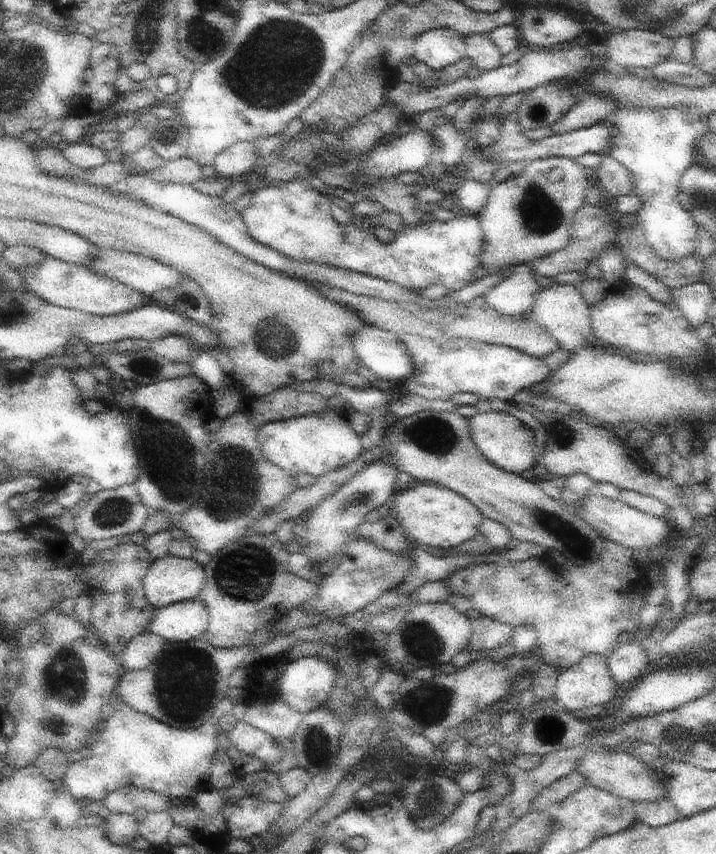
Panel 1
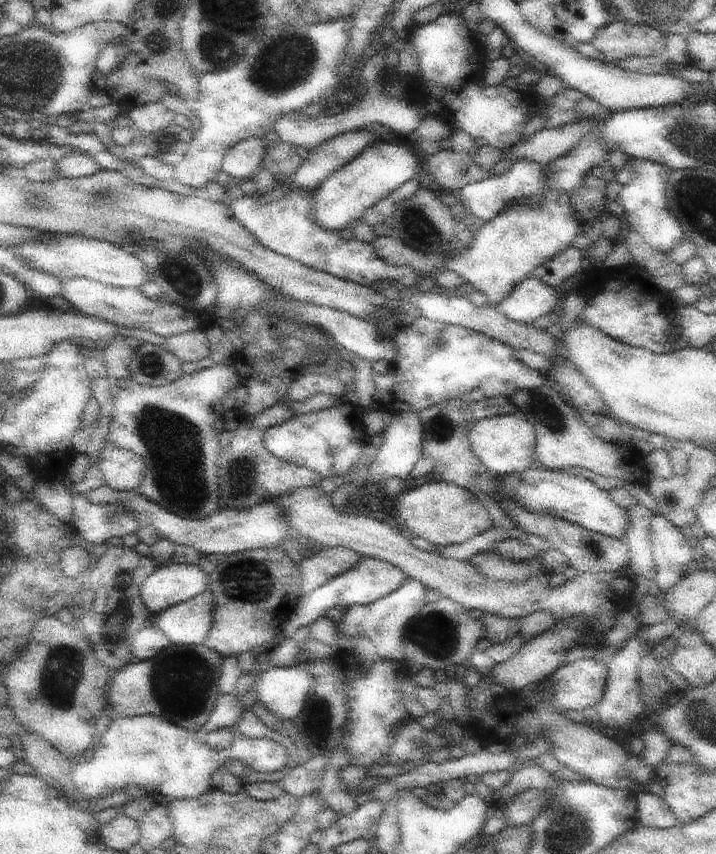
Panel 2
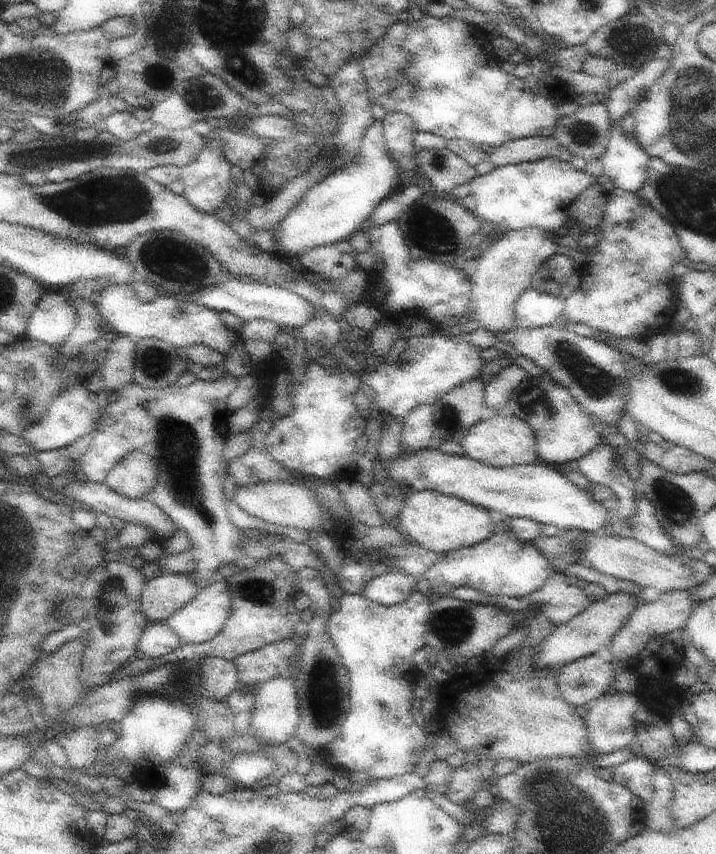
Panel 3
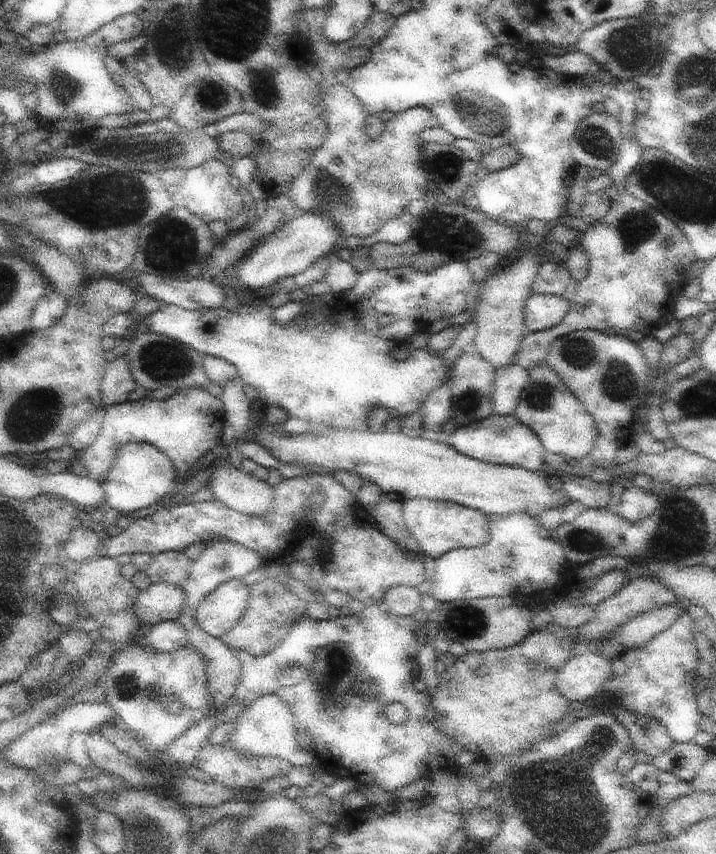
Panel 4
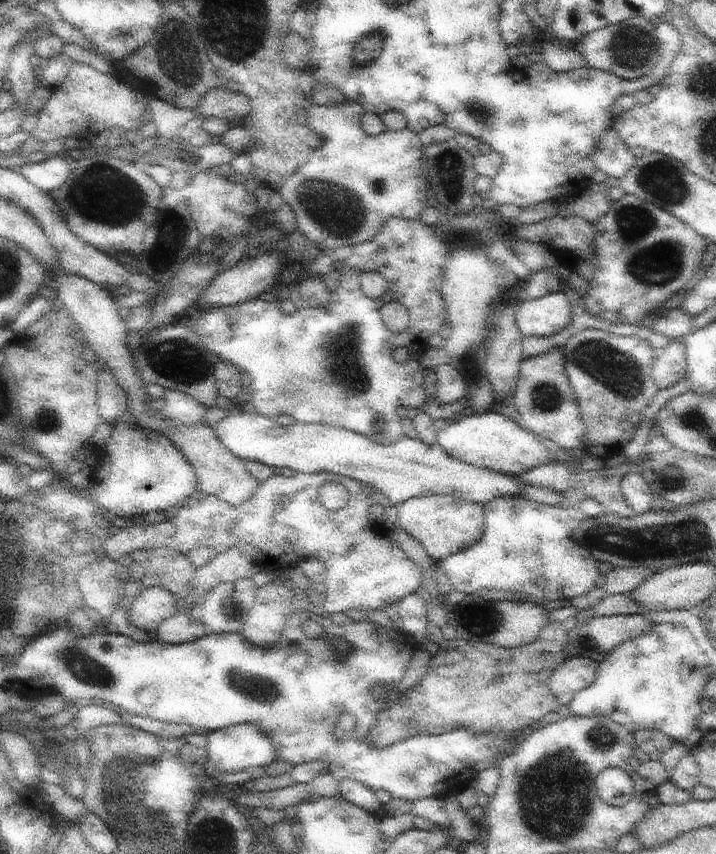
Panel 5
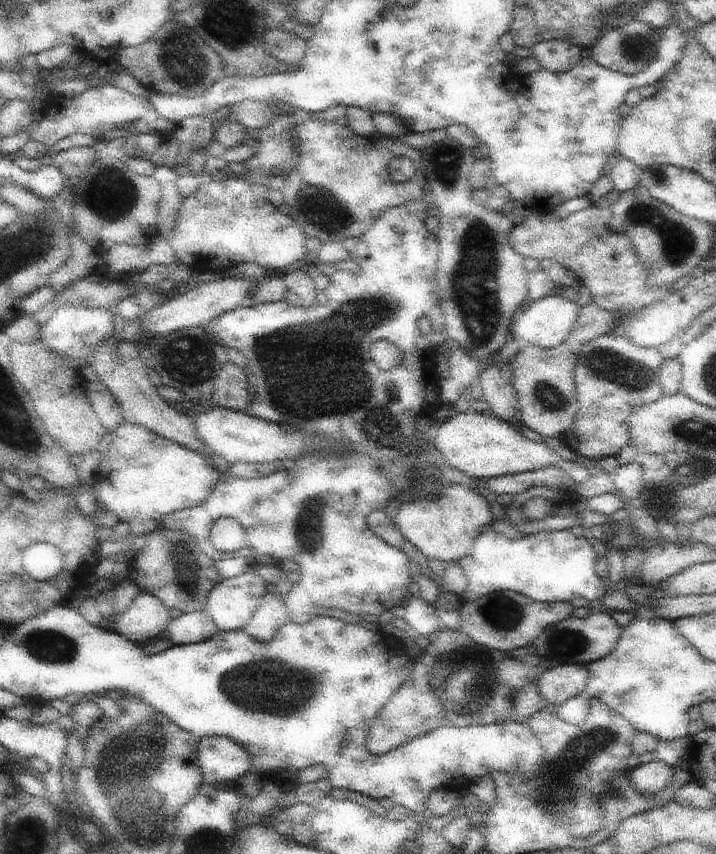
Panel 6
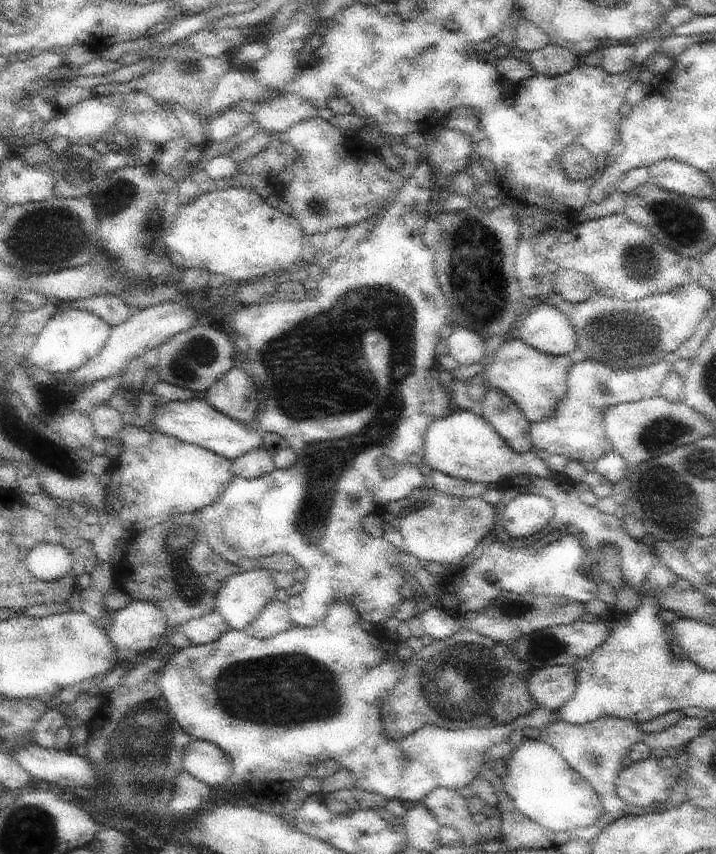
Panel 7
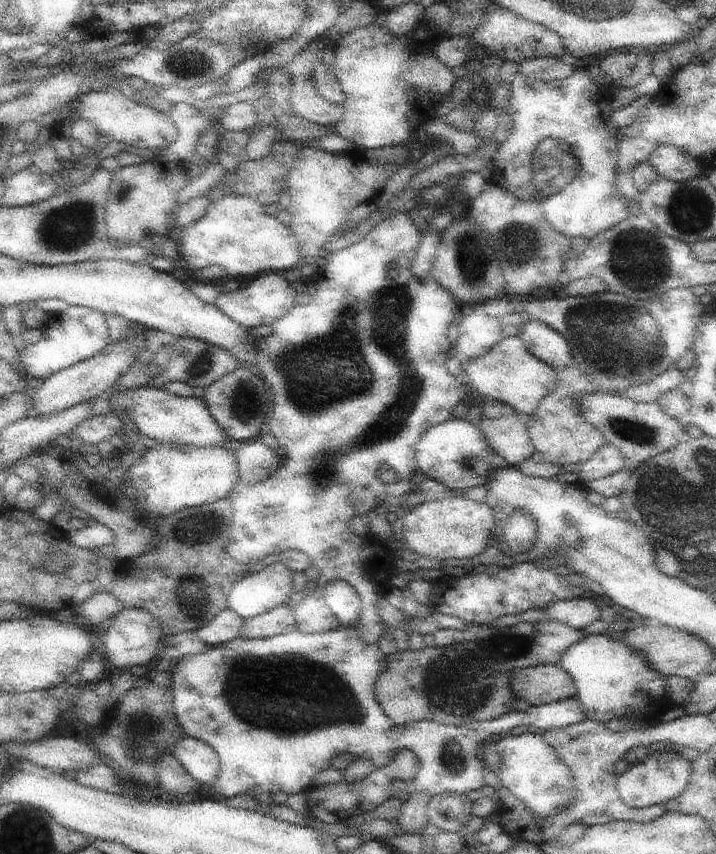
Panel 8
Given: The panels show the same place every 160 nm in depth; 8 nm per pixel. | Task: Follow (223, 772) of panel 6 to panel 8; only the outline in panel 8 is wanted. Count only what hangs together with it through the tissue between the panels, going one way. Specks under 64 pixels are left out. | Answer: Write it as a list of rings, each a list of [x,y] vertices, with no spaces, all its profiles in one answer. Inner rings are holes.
[[[184,735],[173,748],[174,756],[199,783],[212,784],[220,774],[216,751],[200,739]]]

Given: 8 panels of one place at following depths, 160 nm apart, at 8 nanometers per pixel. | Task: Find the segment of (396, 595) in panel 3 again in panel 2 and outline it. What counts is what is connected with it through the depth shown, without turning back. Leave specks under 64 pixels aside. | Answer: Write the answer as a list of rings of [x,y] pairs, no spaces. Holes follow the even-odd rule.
[[[361,556],[356,566],[330,579],[297,605],[282,628],[283,635],[290,639],[299,628],[316,622],[338,604],[349,609],[352,605],[367,605],[384,598],[386,595],[396,592],[406,582],[406,579],[407,576],[392,563],[381,561],[376,557]]]

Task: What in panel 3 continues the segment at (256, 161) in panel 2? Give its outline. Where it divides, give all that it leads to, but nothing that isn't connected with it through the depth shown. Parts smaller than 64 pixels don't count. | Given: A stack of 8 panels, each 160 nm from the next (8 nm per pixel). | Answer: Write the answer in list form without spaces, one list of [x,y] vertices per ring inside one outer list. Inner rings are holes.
[[[226,128],[217,132],[224,142],[224,158],[228,165],[240,167],[243,171],[252,170],[252,164],[269,149],[265,140],[241,130]]]

